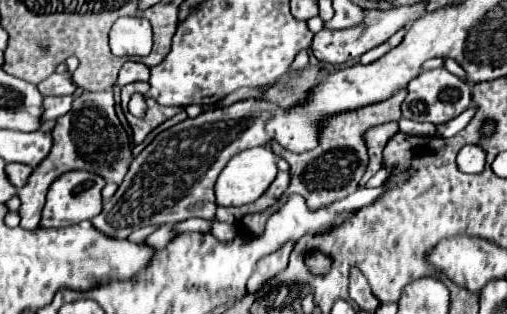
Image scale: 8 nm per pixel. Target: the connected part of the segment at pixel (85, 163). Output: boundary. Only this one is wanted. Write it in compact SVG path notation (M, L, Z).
M82 92L74 96L72 110L58 118L52 128L52 150L30 174L24 188L18 190L18 196L22 200L20 226L24 228L36 228L40 222L40 212L44 208L44 198L48 192L48 186L64 172L70 170L88 170L94 172L106 180L112 180L116 184L122 182L128 164L132 162L132 144L128 140L126 130L122 128L116 112L114 112L114 94L108 92Z

